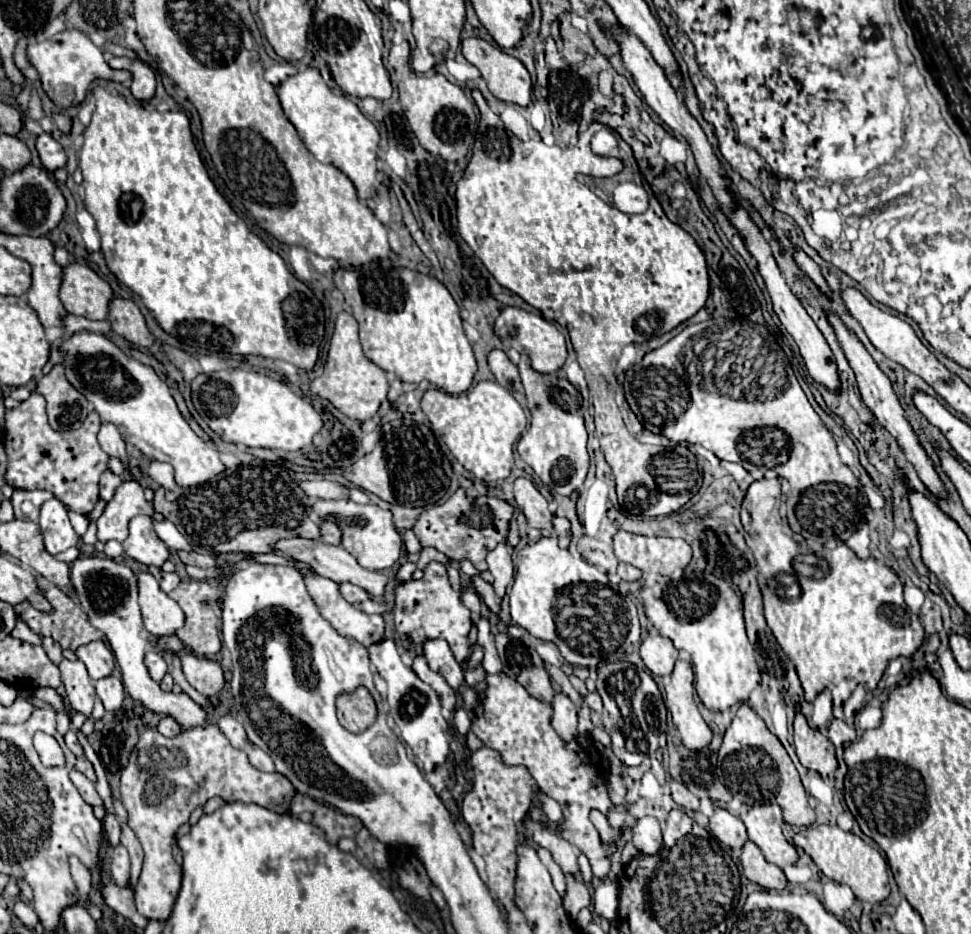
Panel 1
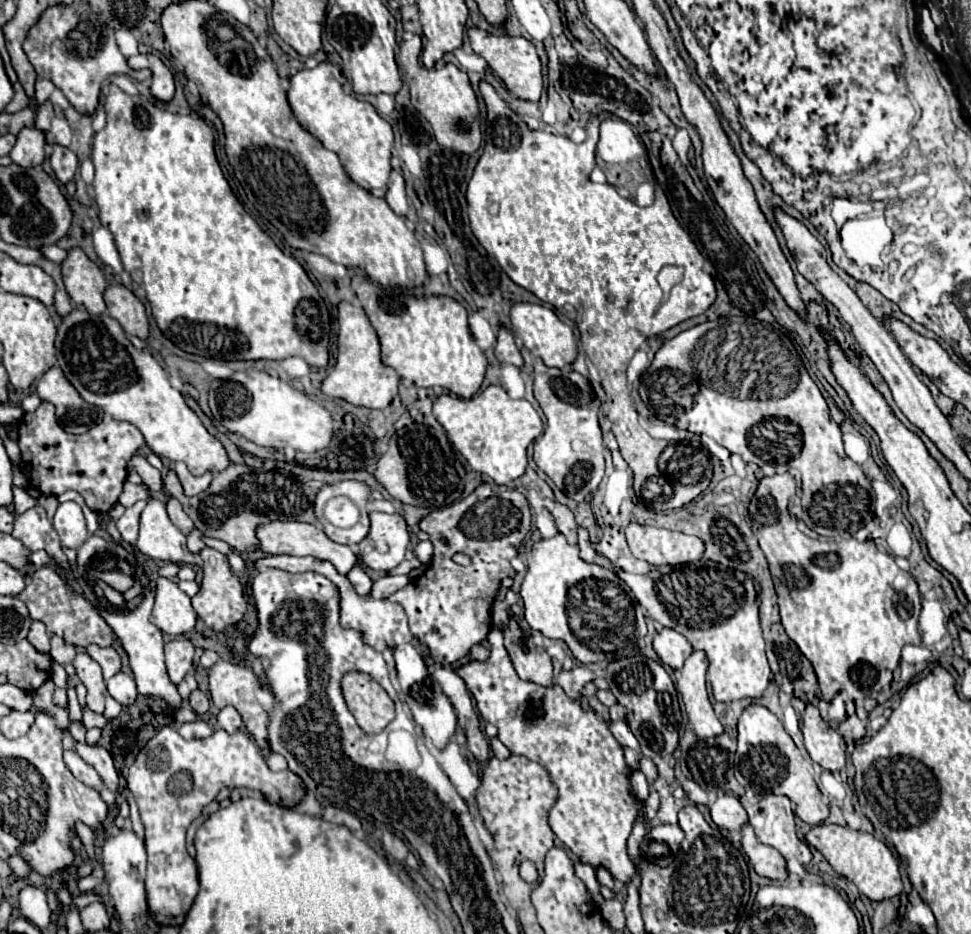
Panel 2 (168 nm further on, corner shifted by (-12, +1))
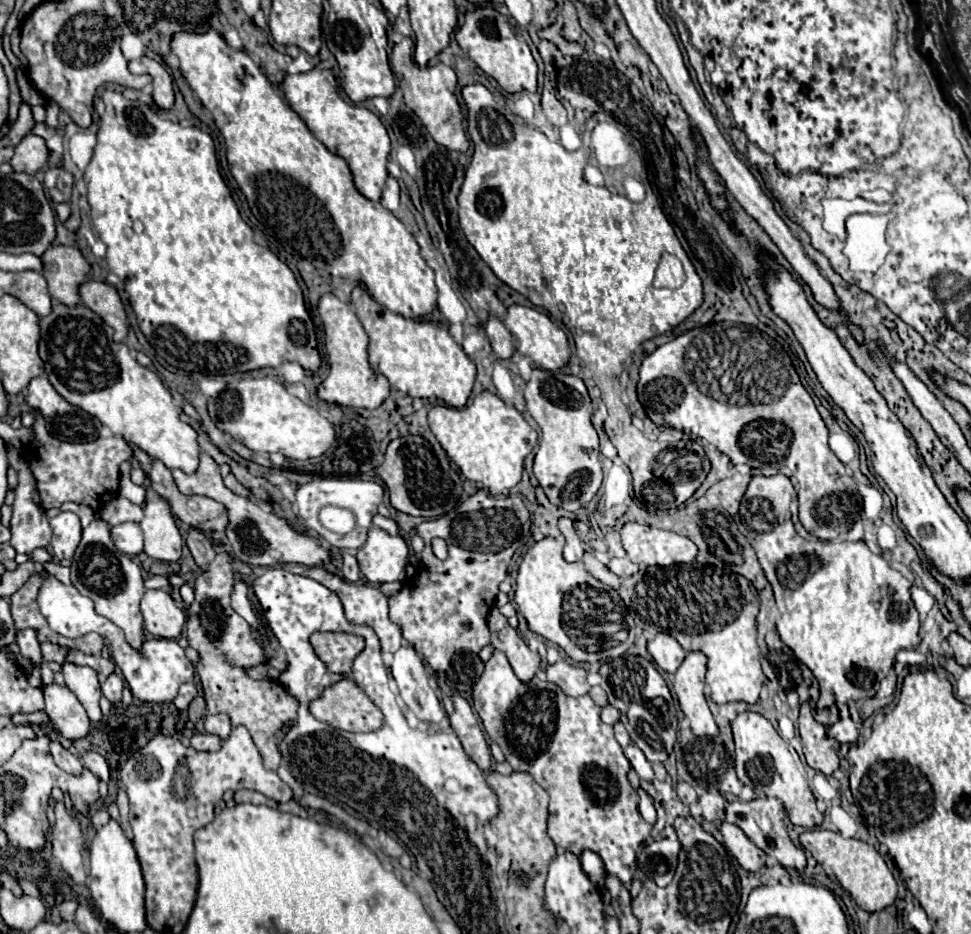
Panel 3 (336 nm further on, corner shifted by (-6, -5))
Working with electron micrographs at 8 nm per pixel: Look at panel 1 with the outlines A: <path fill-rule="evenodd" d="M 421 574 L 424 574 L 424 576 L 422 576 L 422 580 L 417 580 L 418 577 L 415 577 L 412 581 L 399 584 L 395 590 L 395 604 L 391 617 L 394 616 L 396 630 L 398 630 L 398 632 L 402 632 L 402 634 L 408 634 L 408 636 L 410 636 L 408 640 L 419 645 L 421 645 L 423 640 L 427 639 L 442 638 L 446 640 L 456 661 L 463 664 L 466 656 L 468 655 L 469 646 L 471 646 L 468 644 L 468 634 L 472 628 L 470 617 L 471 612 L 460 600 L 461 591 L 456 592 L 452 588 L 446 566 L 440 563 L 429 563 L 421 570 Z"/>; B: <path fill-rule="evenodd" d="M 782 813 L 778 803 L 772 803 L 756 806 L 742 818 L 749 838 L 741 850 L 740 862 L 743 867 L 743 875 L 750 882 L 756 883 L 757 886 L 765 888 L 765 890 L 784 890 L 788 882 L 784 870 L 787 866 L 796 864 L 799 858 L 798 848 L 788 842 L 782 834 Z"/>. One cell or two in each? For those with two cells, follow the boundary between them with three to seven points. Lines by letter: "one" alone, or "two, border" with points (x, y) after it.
A: one
B: two, border (749, 838), (767, 861), (783, 870)

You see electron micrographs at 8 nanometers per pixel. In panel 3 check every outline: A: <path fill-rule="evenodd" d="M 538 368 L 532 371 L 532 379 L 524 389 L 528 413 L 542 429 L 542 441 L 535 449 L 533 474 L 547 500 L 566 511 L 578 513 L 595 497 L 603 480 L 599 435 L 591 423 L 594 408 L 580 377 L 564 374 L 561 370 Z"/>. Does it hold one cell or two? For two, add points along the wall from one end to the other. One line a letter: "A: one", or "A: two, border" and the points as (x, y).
A: one

